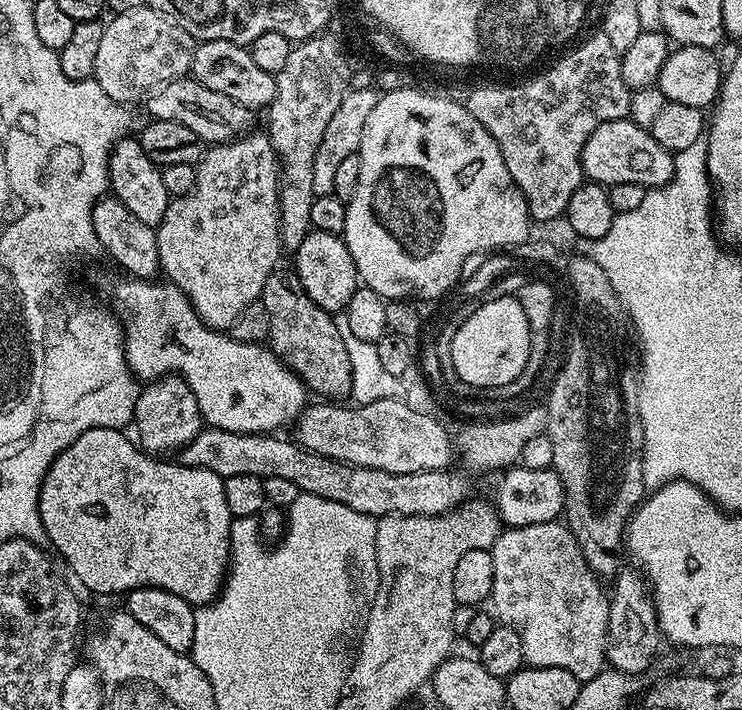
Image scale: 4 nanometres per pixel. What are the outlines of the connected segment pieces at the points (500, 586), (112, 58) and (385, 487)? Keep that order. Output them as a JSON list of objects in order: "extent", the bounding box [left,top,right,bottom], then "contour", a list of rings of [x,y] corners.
[{"extent":[490,520,608,681],"contour":[[[560,520],[538,522],[521,528],[505,527],[490,549],[494,558],[494,586],[491,607],[499,623],[518,630],[522,638],[525,665],[534,668],[570,670],[574,678],[586,681],[605,671],[608,658],[608,601],[606,588],[586,562],[574,534]]]},{"extent":[92,6,194,106],"contour":[[[143,6],[125,13],[118,13],[111,17],[104,25],[102,42],[99,43],[98,58],[95,59],[92,76],[119,104],[132,106],[135,100],[143,101],[153,90],[162,84],[169,84],[171,80],[178,80],[189,75],[192,70],[192,49],[194,41],[186,30],[182,30],[180,21],[171,15],[160,12],[151,6]]]},{"extent":[178,426,469,518],"contour":[[[204,426],[186,447],[180,449],[178,460],[191,468],[210,470],[223,477],[254,474],[262,481],[266,478],[287,478],[298,486],[300,492],[318,494],[318,498],[330,498],[330,502],[342,502],[342,506],[350,506],[350,510],[358,510],[358,514],[377,518],[443,516],[469,499],[467,482],[460,476],[454,476],[450,470],[390,474],[386,470],[331,460],[306,450],[295,439],[283,440],[282,437],[280,434],[242,434]]]}]

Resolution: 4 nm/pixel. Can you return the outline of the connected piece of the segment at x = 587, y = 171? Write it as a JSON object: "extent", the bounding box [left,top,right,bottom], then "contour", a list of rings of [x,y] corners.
{"extent":[580,118,674,190],"contour":[[[631,118],[602,122],[582,146],[580,161],[585,177],[591,183],[611,186],[622,182],[641,184],[645,190],[661,188],[672,177],[674,170],[673,153],[667,152],[654,142],[651,131],[638,126]]]}

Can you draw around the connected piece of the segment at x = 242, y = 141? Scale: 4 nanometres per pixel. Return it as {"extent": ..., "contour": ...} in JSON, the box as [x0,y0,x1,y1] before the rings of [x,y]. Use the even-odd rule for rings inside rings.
{"extent":[155,130,281,330],"contour":[[[256,130],[229,144],[209,147],[195,170],[193,188],[184,196],[169,199],[162,222],[155,225],[158,258],[163,275],[168,275],[165,277],[171,284],[186,294],[202,323],[228,330],[246,306],[259,301],[266,278],[281,263],[280,160],[271,140]]]}

